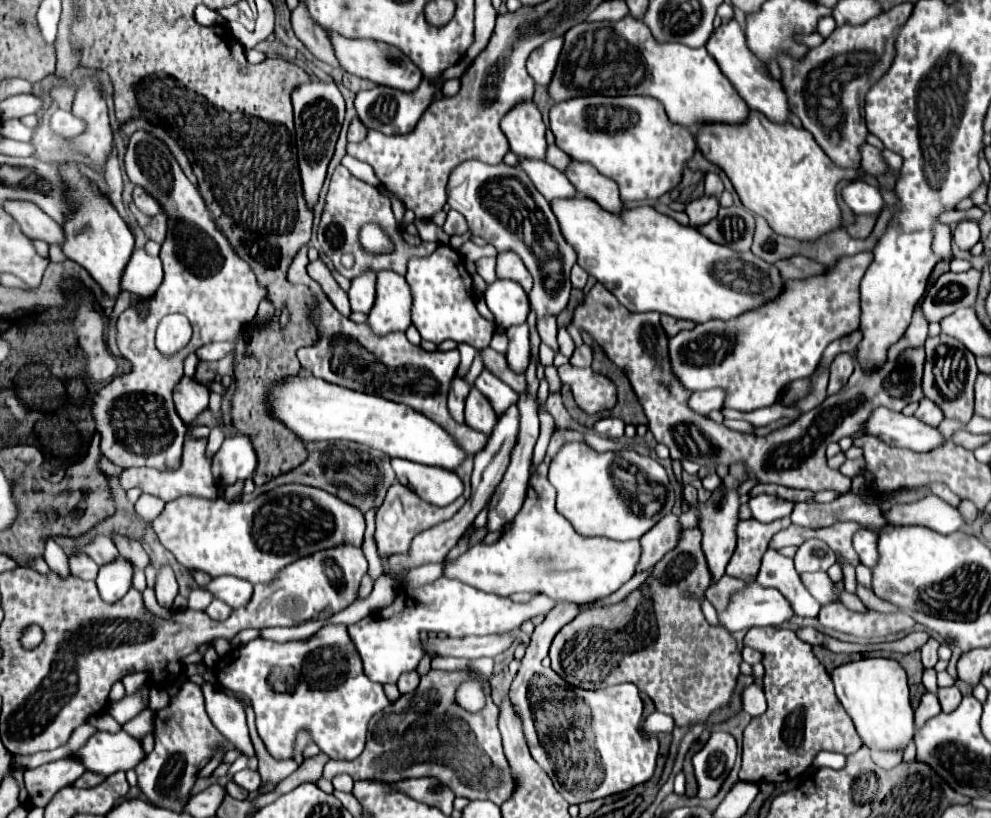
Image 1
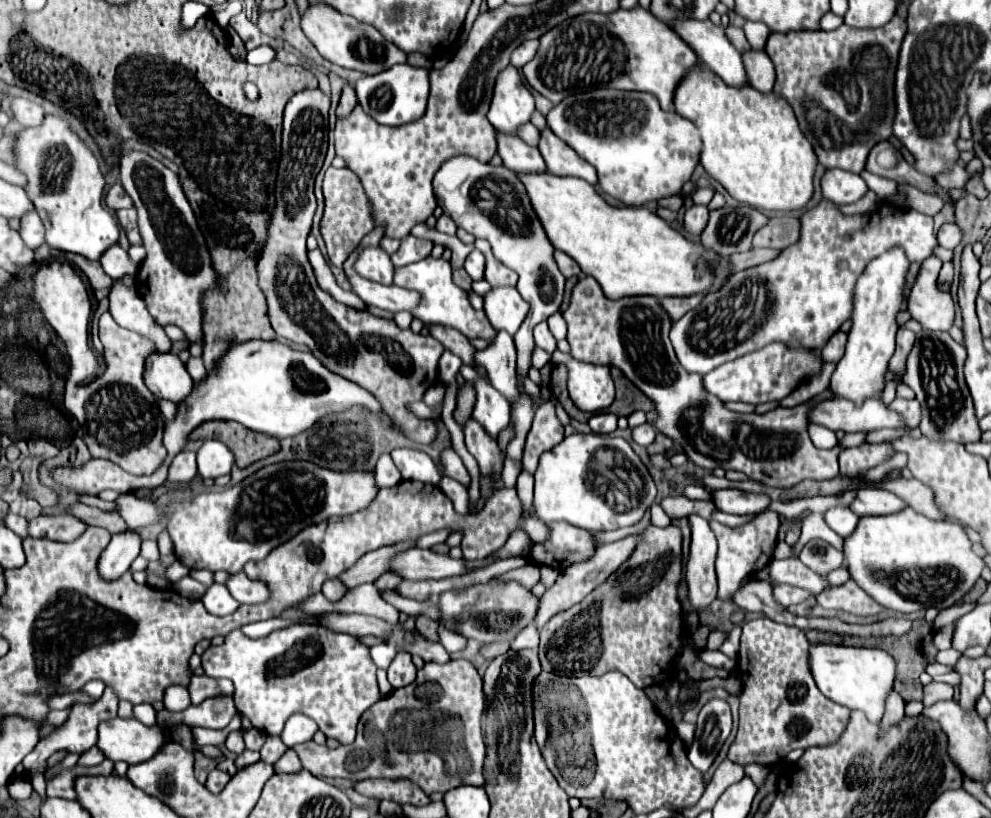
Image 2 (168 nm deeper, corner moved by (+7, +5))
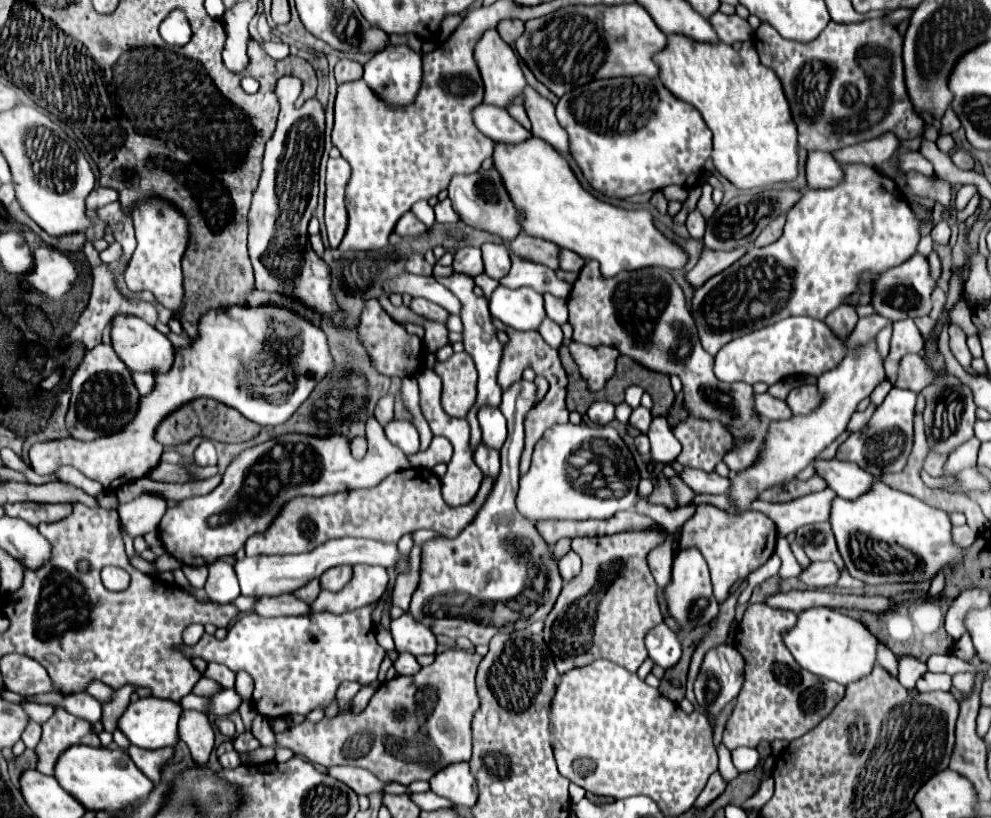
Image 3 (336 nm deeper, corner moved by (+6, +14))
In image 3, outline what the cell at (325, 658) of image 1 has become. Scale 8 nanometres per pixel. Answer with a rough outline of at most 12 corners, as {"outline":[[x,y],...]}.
{"outline":[[354,612],[246,614],[186,654],[254,680],[266,718],[328,708],[384,658]]}

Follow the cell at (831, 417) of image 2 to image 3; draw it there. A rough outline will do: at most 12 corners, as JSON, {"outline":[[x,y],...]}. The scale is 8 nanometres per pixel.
{"outline":[[802,384],[788,394],[794,414],[806,414],[822,404],[814,384]]}

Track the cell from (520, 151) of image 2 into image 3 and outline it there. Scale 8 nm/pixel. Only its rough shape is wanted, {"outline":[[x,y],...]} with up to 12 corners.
{"outline":[[480,104],[474,124],[494,142],[520,144],[532,134],[504,108]]}

